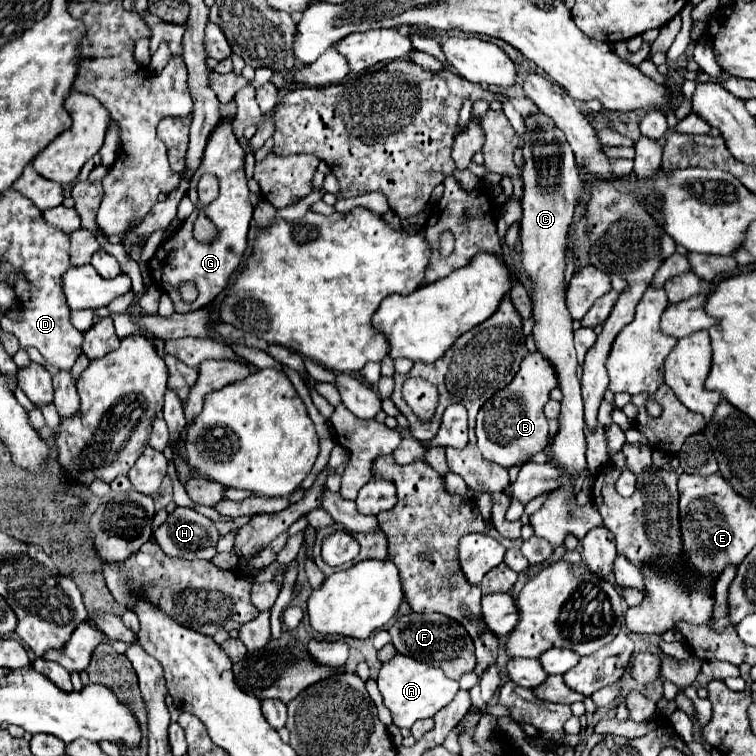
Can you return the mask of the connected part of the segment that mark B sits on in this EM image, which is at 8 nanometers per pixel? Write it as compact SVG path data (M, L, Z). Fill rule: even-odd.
M527 353L521 369L517 371L515 379L509 383L507 389L499 391L503 399L507 399L505 417L499 419L497 413L489 413L493 409L493 399L479 411L477 415L477 445L487 461L493 461L501 467L525 465L533 455L545 451L549 447L549 425L543 413L543 405L549 401L549 393L557 387L557 373L551 363L543 357L543 353ZM503 425L503 431L499 429Z

